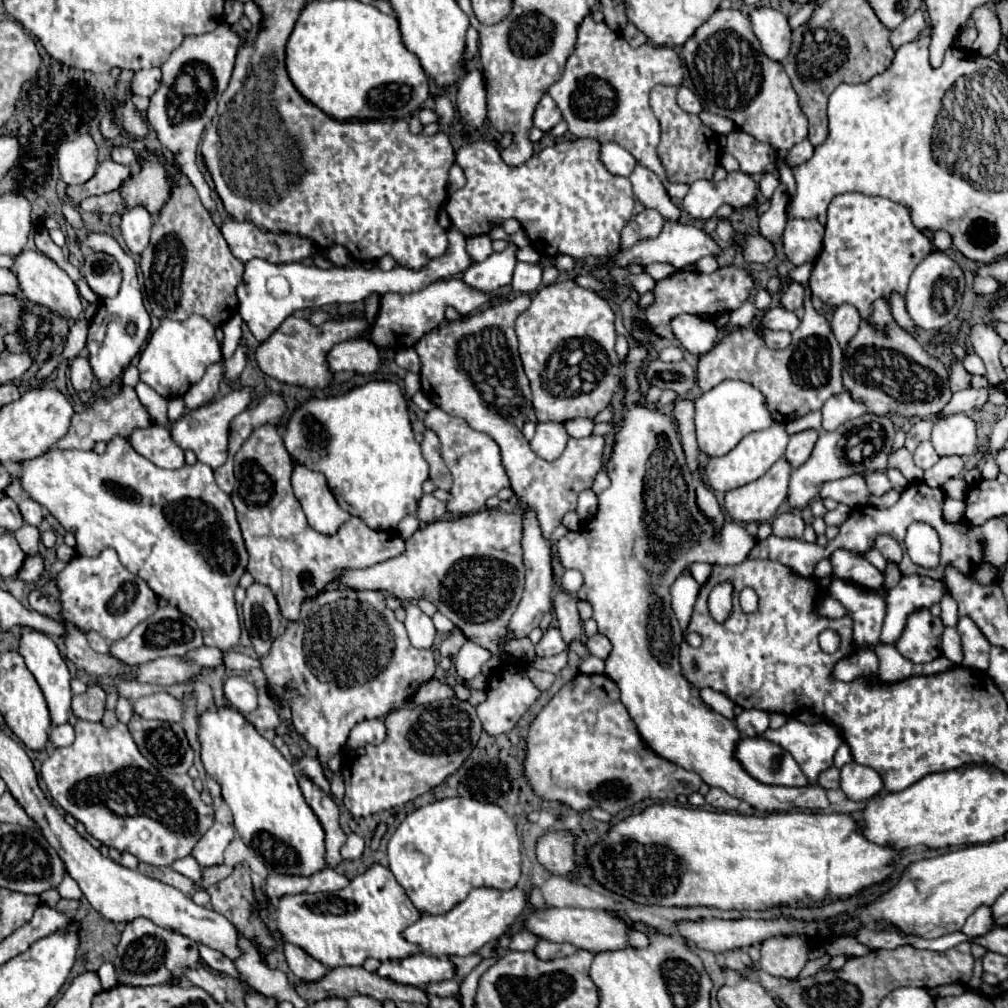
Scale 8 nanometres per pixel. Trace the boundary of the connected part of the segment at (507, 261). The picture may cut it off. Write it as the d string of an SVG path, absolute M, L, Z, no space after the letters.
M511 242L507 250L493 252L483 262L475 262L471 270L463 272L463 282L479 292L495 292L501 286L507 286L513 276L513 268L517 264L515 260L517 246Z

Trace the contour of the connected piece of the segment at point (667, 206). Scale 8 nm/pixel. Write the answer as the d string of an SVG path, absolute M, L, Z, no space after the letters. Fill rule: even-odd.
M637 164L633 172L629 174L629 180L633 184L635 196L641 200L645 208L655 208L659 210L665 220L677 220L679 218L679 208L669 200L665 186L661 180L643 164Z

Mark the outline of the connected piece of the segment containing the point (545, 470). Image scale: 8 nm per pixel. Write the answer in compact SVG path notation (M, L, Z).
M517 294L511 300L505 300L497 306L491 306L487 310L481 310L477 314L471 314L465 322L451 322L441 326L439 330L427 332L413 348L417 350L421 358L421 386L423 394L429 398L429 386L435 398L435 404L445 410L451 416L459 416L471 424L471 428L489 434L501 448L501 458L503 466L507 470L507 476L511 480L511 488L515 496L523 502L527 502L539 518L543 536L549 540L549 534L561 524L561 518L565 512L577 508L577 494L585 488L591 488L595 474L601 470L601 456L603 456L603 436L589 436L589 438L571 438L567 442L565 452L561 458L547 462L539 458L529 442L521 434L521 424L525 424L527 414L531 412L531 388L529 380L523 372L519 352L517 352L517 338L515 338L515 318L525 312L531 306L531 296L529 294Z

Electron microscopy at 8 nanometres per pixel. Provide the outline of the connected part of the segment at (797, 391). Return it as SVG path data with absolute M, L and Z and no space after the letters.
M808 282L801 286L805 291L803 304L805 318L793 332L791 344L785 350L771 350L765 346L763 338L759 338L751 328L735 328L727 332L721 338L721 342L713 346L713 350L699 358L697 386L703 392L709 392L723 380L743 380L755 386L765 396L767 410L779 424L815 412L823 406L827 398L843 392L841 384L843 350L825 316L813 310L812 293Z

